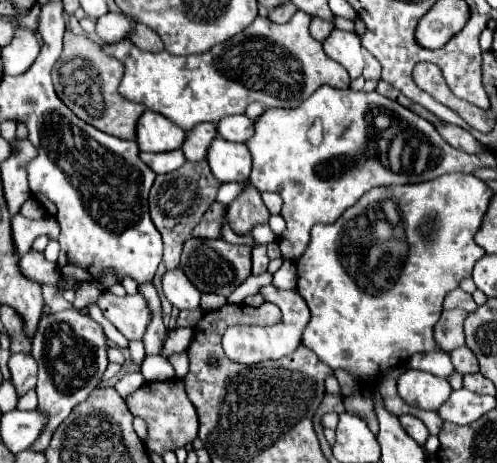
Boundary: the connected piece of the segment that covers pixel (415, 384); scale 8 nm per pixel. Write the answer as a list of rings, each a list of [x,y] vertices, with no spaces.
[[[421,370],[403,372],[397,380],[397,390],[405,404],[433,412],[439,410],[439,406],[451,394],[451,386],[445,378]]]

